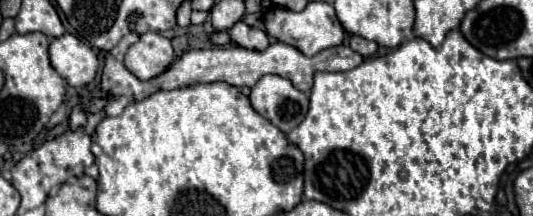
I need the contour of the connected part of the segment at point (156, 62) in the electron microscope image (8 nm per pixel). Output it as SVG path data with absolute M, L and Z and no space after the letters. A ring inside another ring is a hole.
M145 32L141 38L127 50L125 66L139 78L149 80L173 62L173 46L171 40L159 32Z

